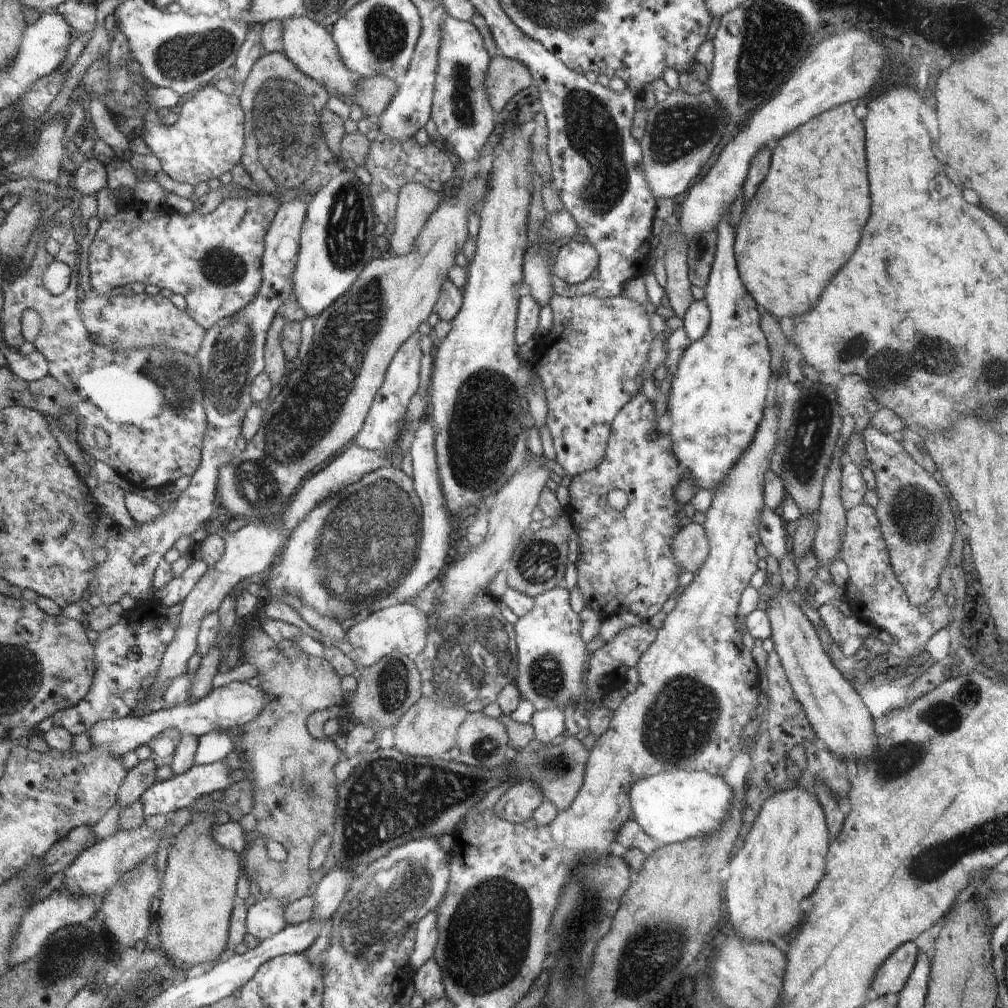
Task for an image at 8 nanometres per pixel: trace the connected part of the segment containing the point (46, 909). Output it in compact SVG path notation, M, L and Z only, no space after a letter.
M58 890L46 897L44 900L36 904L30 904L26 918L23 919L23 924L19 934L17 935L15 950L12 955L13 964L30 961L35 956L38 956L46 941L59 930L66 927L80 926L84 922L88 922L90 918L94 918L98 911L102 908L101 902L96 901L94 897L85 897L82 893L75 896L68 890Z

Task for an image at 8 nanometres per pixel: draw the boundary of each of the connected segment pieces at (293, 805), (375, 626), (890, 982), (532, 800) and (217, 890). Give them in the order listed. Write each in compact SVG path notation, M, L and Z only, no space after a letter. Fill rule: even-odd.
M257 625L251 628L241 644L241 662L248 662L258 669L256 676L261 681L260 688L269 696L269 703L256 720L232 730L232 735L239 736L235 750L247 751L246 757L252 765L245 771L255 784L253 808L250 813L257 819L256 828L259 834L256 832L256 841L244 852L244 874L250 874L258 884L261 898L278 899L287 904L314 894L317 882L316 869L312 869L311 854L320 836L324 832L332 832L340 800L338 792L341 782L340 776L336 776L336 764L340 764L340 760L346 757L345 752L340 752L340 744L334 743L334 737L318 740L310 736L308 718L314 711L327 709L331 705L346 707L351 700L351 694L344 690L344 676L340 676L326 659L314 657L304 651L298 657L286 658L280 654L271 636ZM268 838L286 846L285 861L278 862L268 857Z
M410 603L372 610L370 614L350 627L346 634L354 650L352 656L360 662L362 667L376 664L384 655L388 656L392 651L404 652L414 660L426 646L429 621L427 613L418 610Z
M915 941L904 943L876 970L871 987L879 997L898 994L906 986L918 960L917 946Z
M521 780L500 796L493 813L504 821L523 823L531 818L544 799L545 794L534 781Z
M200 797L191 809L191 821L175 834L168 845L167 867L165 873L160 875L160 912L156 916L160 928L160 947L177 967L184 970L204 962L218 961L229 939L232 900L236 894L236 880L241 878L238 856L212 838L212 824L216 822L214 806Z

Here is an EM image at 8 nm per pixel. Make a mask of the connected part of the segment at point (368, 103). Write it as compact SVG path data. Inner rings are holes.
M383 76L362 79L357 85L357 94L352 100L368 114L368 118L380 117L397 93L397 81Z

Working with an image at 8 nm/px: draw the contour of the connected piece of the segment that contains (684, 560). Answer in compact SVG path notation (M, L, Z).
M694 522L684 526L677 535L673 553L684 568L697 573L709 553L709 538L704 527Z

